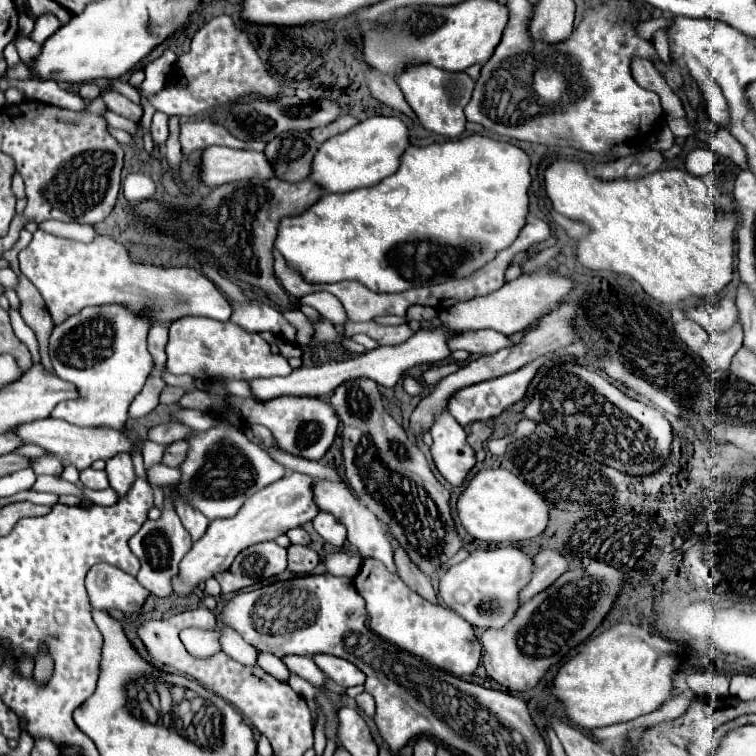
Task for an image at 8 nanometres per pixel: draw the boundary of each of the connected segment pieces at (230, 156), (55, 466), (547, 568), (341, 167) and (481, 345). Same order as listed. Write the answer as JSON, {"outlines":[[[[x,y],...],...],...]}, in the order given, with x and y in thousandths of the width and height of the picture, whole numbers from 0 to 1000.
{"outlines":[[[[276,193],[269,201],[266,238],[274,246],[292,246],[300,241],[329,235],[361,235],[364,225],[348,201],[311,198],[300,193]]],[[[57,603],[57,606],[44,606],[44,622],[46,627],[65,627],[65,630],[78,630],[86,622],[86,611],[81,611],[75,603]]],[[[726,725],[716,728],[705,741],[708,741],[708,757],[702,770],[692,780],[689,799],[702,794],[710,783],[718,783],[721,778],[726,778],[742,759],[750,757],[750,738],[737,728],[726,728]]],[[[493,153],[464,172],[435,183],[422,193],[411,238],[417,238],[430,254],[464,254],[470,249],[496,246],[507,235],[517,233],[528,222],[530,204],[544,190],[541,167],[525,153]]],[[[655,437],[615,439],[612,444],[597,450],[597,463],[618,463],[620,468],[655,468],[673,458],[679,458],[676,447]]]]}

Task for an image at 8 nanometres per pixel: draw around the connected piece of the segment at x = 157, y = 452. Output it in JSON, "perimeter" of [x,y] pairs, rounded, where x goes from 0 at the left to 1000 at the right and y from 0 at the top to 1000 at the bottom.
{"perimeter":[[[192,582],[189,587],[189,608],[192,608],[192,619],[197,619],[200,614],[210,614],[216,601],[218,601],[218,593],[216,587],[208,587],[208,585],[200,585],[200,582]]]}

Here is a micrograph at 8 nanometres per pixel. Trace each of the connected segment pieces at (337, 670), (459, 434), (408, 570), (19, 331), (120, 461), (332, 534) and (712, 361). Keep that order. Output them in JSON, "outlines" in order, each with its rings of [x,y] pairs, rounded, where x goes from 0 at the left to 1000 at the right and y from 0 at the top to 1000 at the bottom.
{"outlines":[[[[422,865],[422,868],[414,868],[414,873],[440,902],[446,902],[446,905],[451,905],[456,910],[483,902],[483,892],[470,878],[464,878],[464,876],[454,873],[454,870]]],[[[581,550],[570,563],[570,603],[583,630],[602,646],[607,646],[623,619],[628,616],[628,595],[618,587],[618,574],[599,550]]],[[[522,720],[522,746],[525,746],[525,759],[528,765],[554,788],[560,788],[562,794],[567,794],[570,799],[581,799],[581,791],[573,780],[573,772],[565,762],[560,762],[560,757],[554,757],[554,751],[549,751],[544,746],[544,741],[538,738],[538,730],[533,730],[525,720]]],[[[12,410],[12,415],[15,415],[15,431],[17,431],[20,442],[22,442],[22,444],[38,458],[38,464],[42,470],[42,479],[52,479],[52,452],[49,452],[49,447],[46,447],[46,439],[30,426],[30,421],[28,421],[28,415],[25,415],[22,410]]],[[[163,601],[163,603],[149,603],[147,608],[142,608],[142,630],[144,630],[144,640],[152,648],[152,653],[157,659],[163,659],[171,646],[179,638],[179,622],[176,622],[176,611],[173,603]]],[[[422,677],[422,683],[414,688],[414,698],[422,704],[422,709],[430,717],[435,717],[446,725],[451,725],[456,720],[456,698],[435,677]]],[[[978,429],[972,431],[972,437],[967,434],[967,439],[962,439],[962,444],[940,444],[935,447],[935,455],[927,463],[927,474],[933,476],[933,481],[943,489],[959,492],[967,481],[967,474],[972,471],[972,466],[983,458],[983,439],[978,434]]]]}

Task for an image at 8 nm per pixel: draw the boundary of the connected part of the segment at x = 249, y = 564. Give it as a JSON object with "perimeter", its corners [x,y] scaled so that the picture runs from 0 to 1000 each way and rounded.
{"perimeter":[[[343,717],[316,730],[306,751],[300,757],[284,759],[282,765],[292,772],[295,786],[303,786],[366,762],[377,751],[380,728],[366,722],[366,717]]]}

